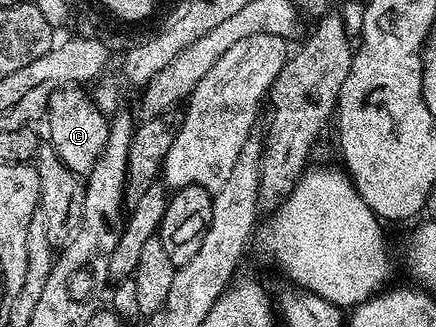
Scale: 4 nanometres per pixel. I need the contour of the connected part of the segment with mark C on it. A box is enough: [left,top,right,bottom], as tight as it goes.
[47,86,111,174]

